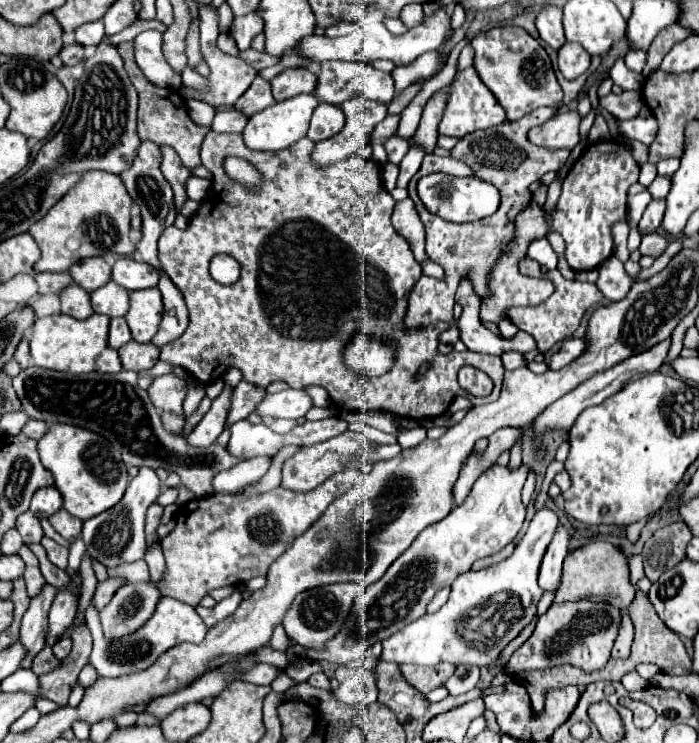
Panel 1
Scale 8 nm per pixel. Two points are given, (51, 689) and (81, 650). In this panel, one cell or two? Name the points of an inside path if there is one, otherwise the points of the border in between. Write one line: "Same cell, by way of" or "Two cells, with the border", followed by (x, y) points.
Same cell, by way of (67, 668)

